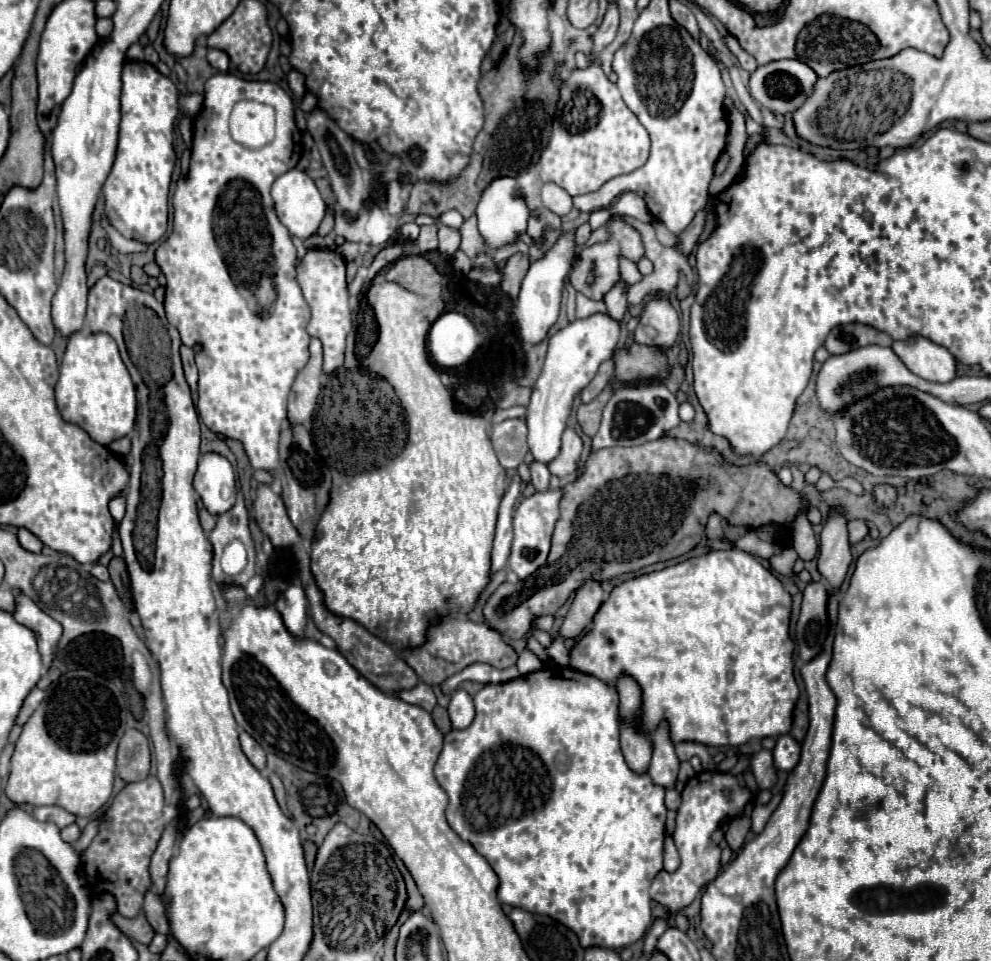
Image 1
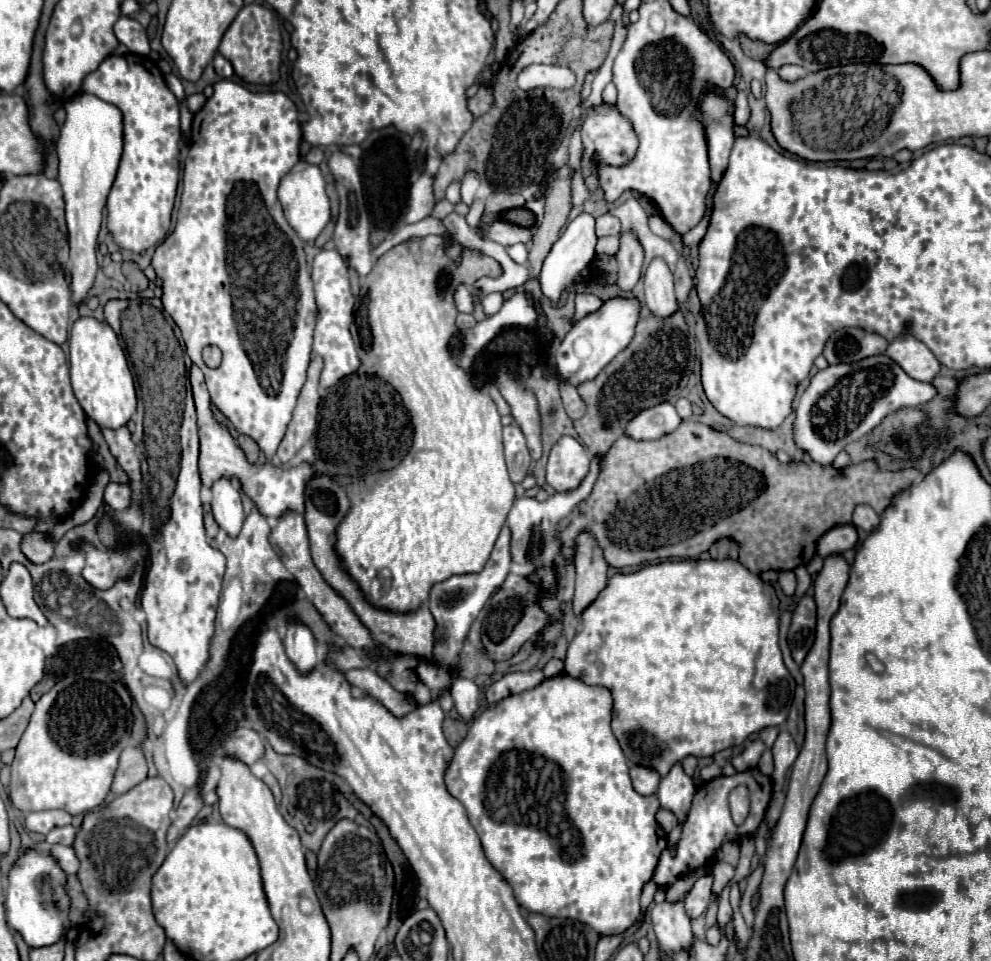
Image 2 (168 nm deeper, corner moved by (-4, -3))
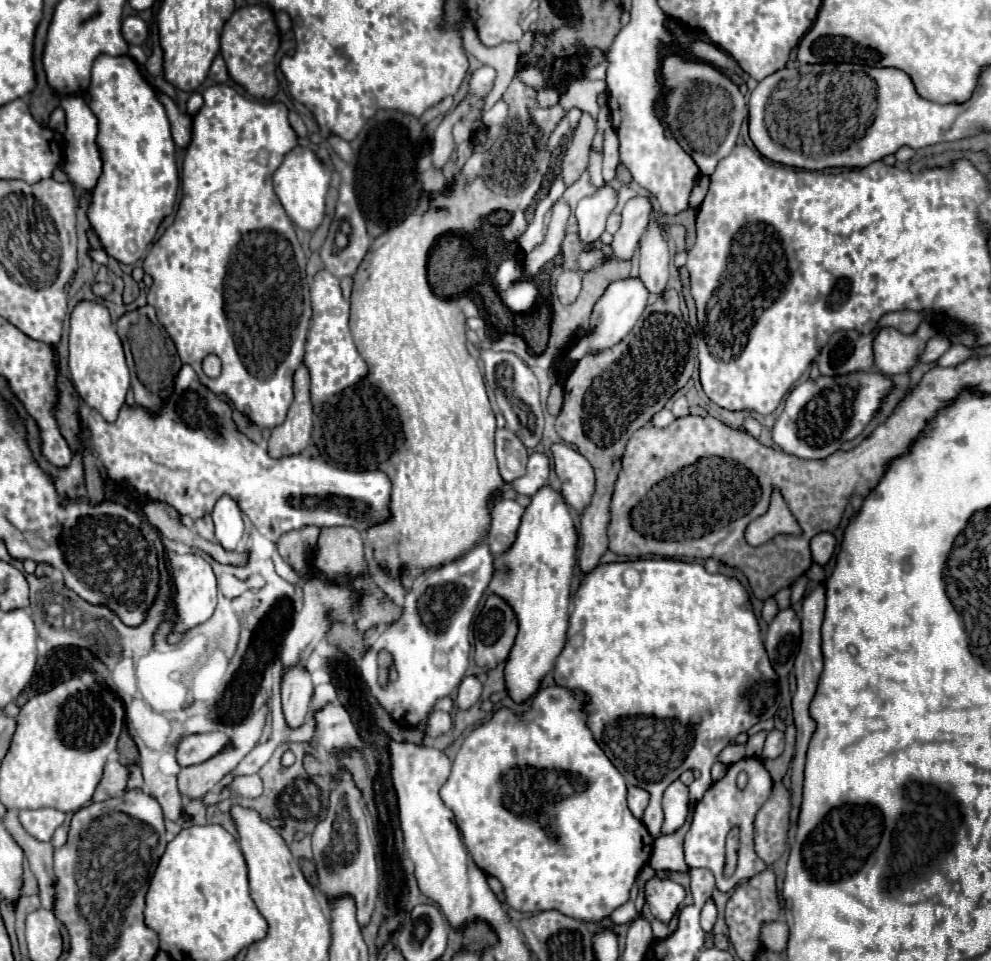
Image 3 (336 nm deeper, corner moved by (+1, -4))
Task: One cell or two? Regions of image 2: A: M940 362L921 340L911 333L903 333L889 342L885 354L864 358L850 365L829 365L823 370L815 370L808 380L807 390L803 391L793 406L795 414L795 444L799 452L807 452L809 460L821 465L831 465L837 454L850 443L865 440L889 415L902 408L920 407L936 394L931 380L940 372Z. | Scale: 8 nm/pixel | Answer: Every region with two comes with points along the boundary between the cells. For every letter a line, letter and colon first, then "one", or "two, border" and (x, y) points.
A: two, border (884, 354), (908, 375), (929, 383)

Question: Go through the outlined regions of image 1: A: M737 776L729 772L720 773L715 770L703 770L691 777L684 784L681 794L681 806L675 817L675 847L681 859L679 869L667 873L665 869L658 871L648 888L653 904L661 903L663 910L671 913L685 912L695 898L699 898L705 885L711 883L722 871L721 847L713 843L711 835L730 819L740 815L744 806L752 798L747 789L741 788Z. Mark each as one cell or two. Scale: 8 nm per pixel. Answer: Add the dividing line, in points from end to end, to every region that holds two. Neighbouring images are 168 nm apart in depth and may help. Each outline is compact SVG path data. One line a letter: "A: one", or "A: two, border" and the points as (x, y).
A: one

